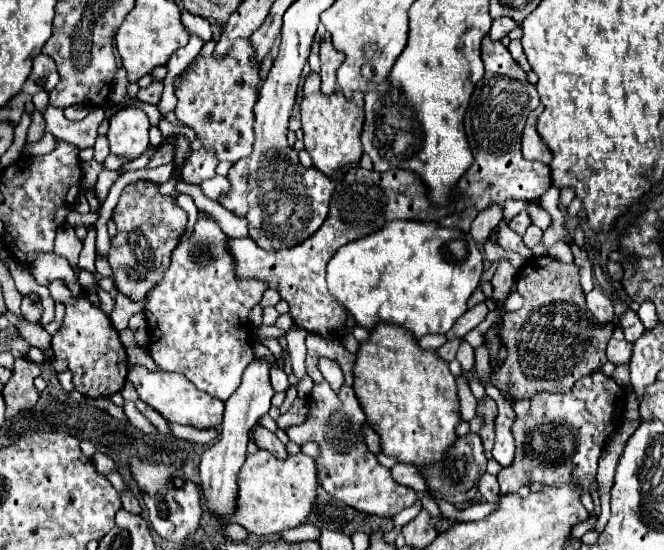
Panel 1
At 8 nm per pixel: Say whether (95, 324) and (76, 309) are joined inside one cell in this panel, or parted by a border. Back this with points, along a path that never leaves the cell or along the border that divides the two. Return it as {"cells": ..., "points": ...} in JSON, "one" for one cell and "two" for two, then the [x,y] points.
{"cells":"one","points":[[90,328]]}

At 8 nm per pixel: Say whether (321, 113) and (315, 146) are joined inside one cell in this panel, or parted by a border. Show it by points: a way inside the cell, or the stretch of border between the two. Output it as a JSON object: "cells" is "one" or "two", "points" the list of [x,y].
{"cells":"one","points":[[331,130]]}

